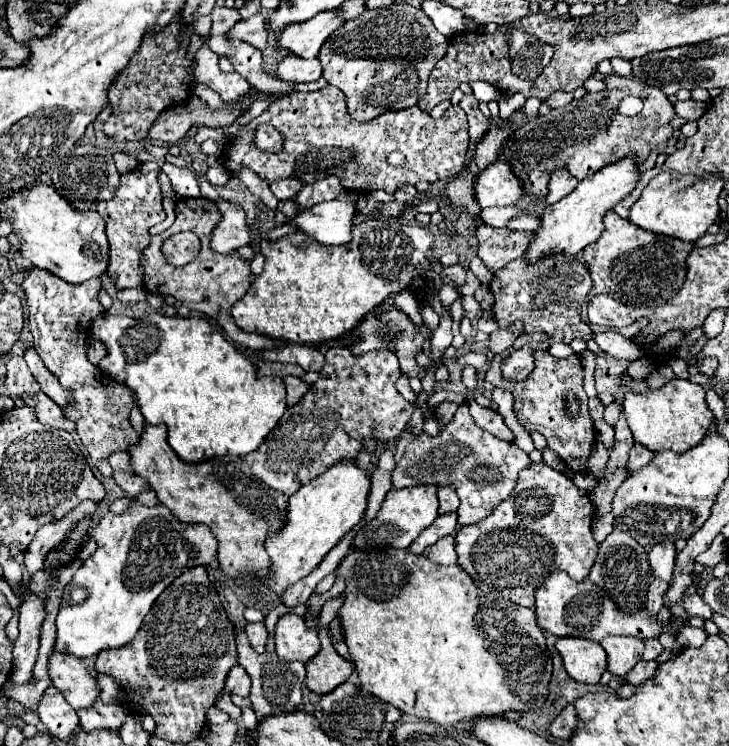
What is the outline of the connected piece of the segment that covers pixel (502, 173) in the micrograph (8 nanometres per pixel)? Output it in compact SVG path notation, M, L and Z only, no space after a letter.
M503 160L483 170L475 184L475 200L481 208L511 206L517 204L523 194L523 182Z

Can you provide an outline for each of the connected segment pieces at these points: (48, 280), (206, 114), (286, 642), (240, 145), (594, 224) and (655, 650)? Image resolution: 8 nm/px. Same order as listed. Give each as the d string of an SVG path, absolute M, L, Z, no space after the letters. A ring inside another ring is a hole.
M27 276L21 284L27 306L29 306L29 330L33 336L33 348L45 362L45 366L59 378L61 386L71 388L71 404L65 416L75 422L77 434L87 448L93 466L103 474L111 476L107 462L111 452L127 450L129 444L137 442L137 432L129 422L133 398L125 384L111 380L85 358L85 342L89 338L91 320L103 312L97 292L101 288L99 278L91 278L83 284L67 284L59 276Z
M191 96L183 100L183 104L175 104L167 108L167 112L161 112L149 130L149 138L163 144L177 144L191 126L223 128L233 124L239 114L239 106L211 110L203 100Z
M283 614L275 626L277 656L285 662L309 662L319 652L319 638L305 626L305 620L297 614Z
M327 84L323 90L297 92L297 94L289 94L289 96L275 100L259 118L255 118L245 128L241 128L241 132L225 146L223 162L225 162L225 168L235 176L239 172L239 164L245 164L247 168L251 168L255 174L259 174L267 182L275 182L275 180L289 178L289 176L299 178L301 182L315 182L315 180L321 180L321 178L333 174L341 180L343 188L347 188L347 190L381 188L381 190L393 194L397 188L401 188L405 184L417 184L417 182L433 184L433 182L445 182L445 180L453 178L455 174L459 174L459 168L463 168L463 164L465 164L467 148L469 148L467 116L461 106L451 106L441 118L433 118L433 116L429 116L429 112L423 112L419 106L413 106L407 110L391 110L391 112L377 116L375 120L369 120L369 122L357 122L347 112L347 102L345 102L343 92L339 92L335 86ZM263 122L271 124L273 128L277 128L281 132L283 150L279 154L263 152L261 148L257 148L255 130ZM393 150L405 154L405 158L407 158L405 166L395 168L387 162L387 154Z
M631 158L617 160L615 164L609 164L607 168L601 168L599 172L581 180L579 186L567 198L561 198L559 202L551 204L545 210L541 218L543 226L541 230L535 232L535 240L531 242L523 258L527 258L529 262L537 262L539 258L549 254L575 256L587 244L599 240L599 236L603 234L603 216L607 214L607 210L613 210L625 196L629 196L639 180L641 180L641 164Z
M651 638L651 640L645 642L645 654L643 654L642 658L645 658L645 660L655 660L661 650L663 650L661 642L657 638Z

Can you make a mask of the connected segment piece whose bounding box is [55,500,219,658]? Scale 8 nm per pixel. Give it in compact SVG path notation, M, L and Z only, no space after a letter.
M137 500L129 504L123 514L107 512L93 528L91 538L97 542L97 550L81 564L75 572L73 580L65 586L63 602L57 616L57 642L55 648L67 648L77 658L89 658L107 648L119 648L131 642L145 618L151 610L151 604L159 598L159 594L171 584L179 574L189 570L191 566L211 566L217 568L217 542L215 536L203 524L183 524L167 506L143 506Z

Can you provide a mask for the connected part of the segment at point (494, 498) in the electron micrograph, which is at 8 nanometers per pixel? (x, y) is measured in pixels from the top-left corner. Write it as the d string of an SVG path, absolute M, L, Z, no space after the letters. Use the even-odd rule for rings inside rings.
M461 404L455 412L455 418L437 434L427 436L425 432L415 436L415 440L407 446L403 458L395 464L391 472L393 488L407 488L419 484L435 484L435 486L451 486L455 488L461 506L459 506L459 524L477 524L487 518L499 502L507 500L507 496L515 490L519 480L519 472L531 464L527 452L523 452L515 442L499 440L493 434L481 430L471 414L469 406Z

